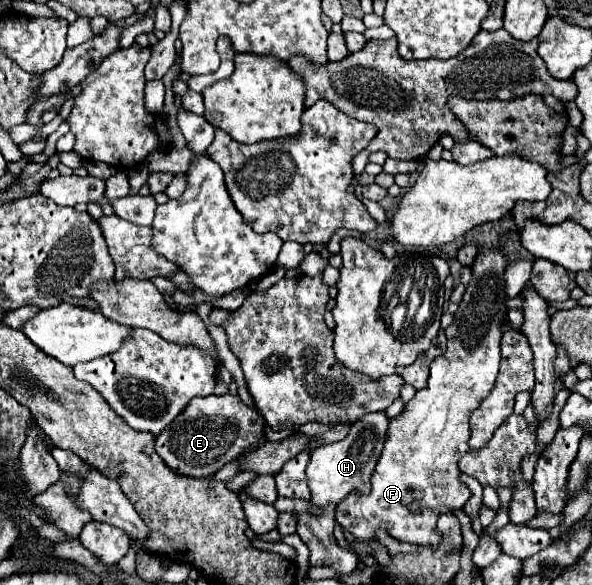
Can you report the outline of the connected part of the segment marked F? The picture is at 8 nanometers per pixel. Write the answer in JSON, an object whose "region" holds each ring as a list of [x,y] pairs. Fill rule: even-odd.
{"region":[[[486,249],[472,265],[472,281],[466,287],[464,299],[454,315],[454,323],[446,329],[448,337],[448,349],[442,357],[434,359],[430,365],[430,379],[428,387],[418,391],[414,399],[408,403],[408,407],[390,421],[388,427],[388,439],[384,443],[384,451],[380,455],[380,461],[372,475],[372,493],[370,495],[348,495],[336,505],[336,523],[340,523],[346,531],[352,533],[356,539],[352,543],[352,551],[358,557],[372,555],[372,549],[366,545],[374,539],[374,531],[378,527],[388,529],[392,537],[414,543],[414,545],[434,545],[440,543],[440,535],[436,533],[436,517],[440,513],[460,509],[466,505],[466,501],[472,497],[470,489],[458,479],[460,469],[458,461],[468,451],[468,417],[470,413],[482,403],[482,399],[492,391],[496,375],[498,375],[498,363],[500,363],[500,323],[506,317],[508,309],[504,307],[506,293],[504,293],[504,269],[506,261],[498,251]]]}

